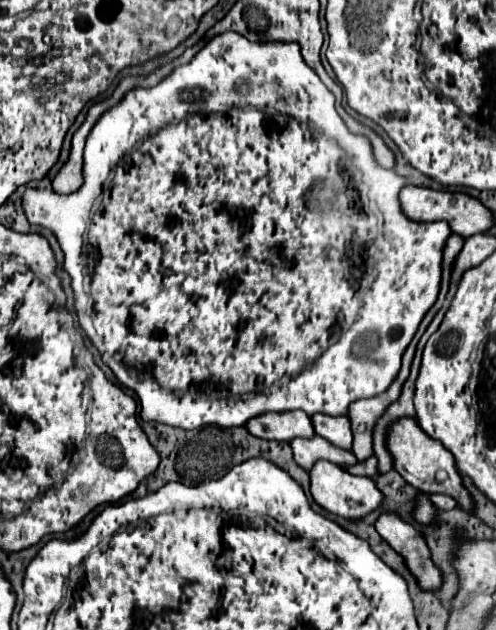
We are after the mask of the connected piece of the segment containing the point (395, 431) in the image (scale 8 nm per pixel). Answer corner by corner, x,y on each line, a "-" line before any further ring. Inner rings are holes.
400,418
400,422
392,422
386,428
386,444
390,448
390,456
394,458
394,470
414,488
426,492
426,494
448,494
452,496
460,508
474,512
474,502
470,498
470,494
464,490
462,486
462,478
454,466
454,458
452,454
436,440
428,438
420,426
416,424
414,418
-
444,470
446,478
442,482
436,480
436,472

